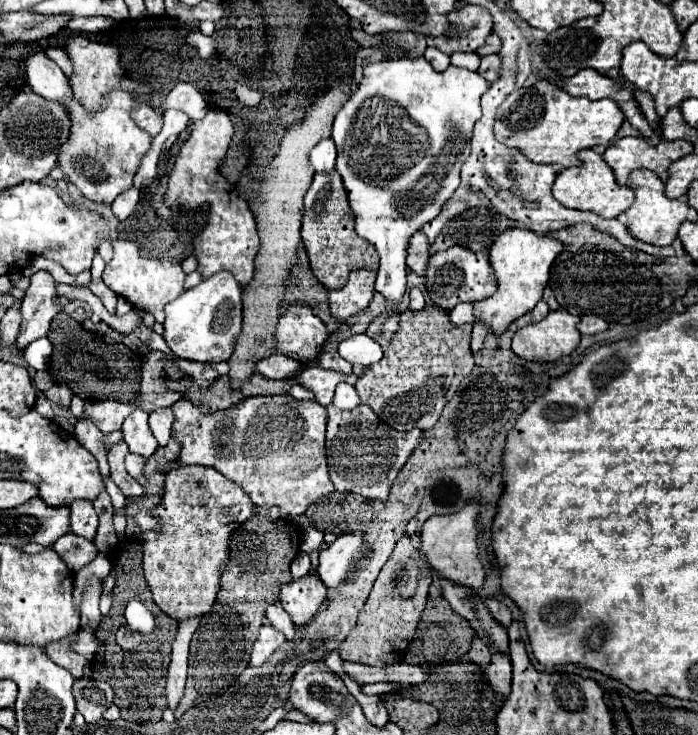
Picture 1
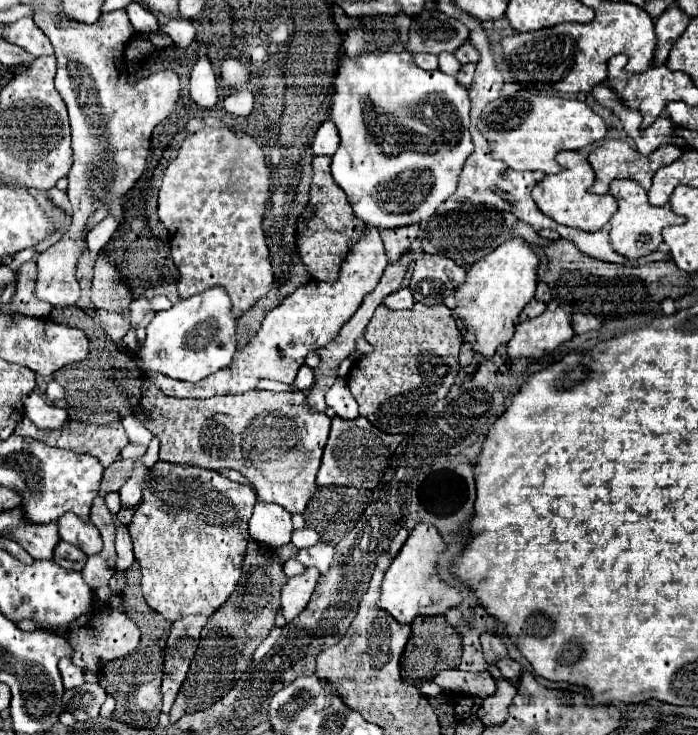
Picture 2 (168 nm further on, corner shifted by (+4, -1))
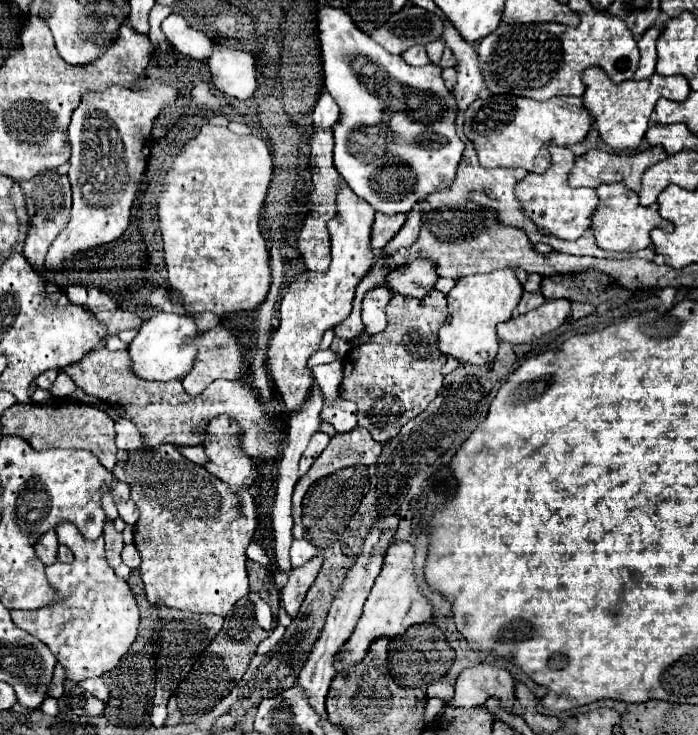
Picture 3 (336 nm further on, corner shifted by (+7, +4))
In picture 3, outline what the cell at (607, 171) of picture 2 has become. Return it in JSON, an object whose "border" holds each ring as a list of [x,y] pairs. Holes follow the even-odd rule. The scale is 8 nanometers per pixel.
{"border":[[[649,146],[643,152],[635,152],[635,154],[615,154],[615,152],[605,152],[605,150],[589,150],[583,156],[577,158],[575,168],[569,176],[569,184],[573,188],[581,188],[581,186],[589,186],[589,188],[597,188],[601,184],[611,184],[611,182],[625,182],[627,188],[631,188],[633,192],[641,190],[641,176],[645,172],[645,168],[665,160],[667,154],[663,148],[659,146]]]}

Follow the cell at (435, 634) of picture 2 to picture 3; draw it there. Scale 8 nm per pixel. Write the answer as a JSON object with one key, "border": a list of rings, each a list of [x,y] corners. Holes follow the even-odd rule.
{"border":[[[431,622],[415,624],[411,626],[405,636],[391,638],[389,642],[389,672],[395,678],[395,682],[403,688],[425,688],[431,682],[443,678],[449,668],[453,666],[455,650],[445,640],[445,634],[439,626]]]}

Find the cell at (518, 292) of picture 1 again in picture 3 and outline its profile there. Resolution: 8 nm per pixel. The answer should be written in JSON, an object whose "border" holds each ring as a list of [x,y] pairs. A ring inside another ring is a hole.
{"border":[[[513,268],[493,270],[489,274],[461,276],[447,294],[449,316],[443,328],[439,330],[439,350],[461,362],[471,362],[479,366],[491,362],[497,354],[497,344],[499,344],[495,326],[499,322],[507,322],[513,316],[521,300],[521,294],[523,286]]]}

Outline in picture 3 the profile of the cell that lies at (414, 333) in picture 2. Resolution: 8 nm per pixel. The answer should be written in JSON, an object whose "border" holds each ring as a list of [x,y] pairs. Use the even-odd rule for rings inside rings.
{"border":[[[431,290],[425,298],[409,298],[395,294],[391,306],[387,306],[387,328],[381,334],[371,336],[365,344],[353,346],[351,352],[343,358],[343,382],[339,386],[339,394],[353,400],[359,406],[359,426],[369,428],[373,440],[385,442],[393,438],[411,418],[421,414],[427,404],[437,396],[443,386],[441,368],[447,362],[447,356],[439,350],[437,332],[447,318],[447,302],[445,294],[439,290]]]}

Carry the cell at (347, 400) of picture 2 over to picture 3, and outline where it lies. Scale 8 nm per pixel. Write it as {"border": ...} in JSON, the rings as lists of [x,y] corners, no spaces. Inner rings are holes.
{"border":[[[337,396],[331,406],[325,406],[321,410],[321,420],[333,424],[337,432],[349,432],[357,426],[357,404],[345,400],[343,396]]]}

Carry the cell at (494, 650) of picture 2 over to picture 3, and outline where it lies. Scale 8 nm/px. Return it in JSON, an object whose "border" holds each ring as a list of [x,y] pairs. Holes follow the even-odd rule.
{"border":[[[483,662],[459,674],[455,682],[455,696],[447,704],[453,708],[473,708],[483,706],[489,696],[501,698],[501,702],[511,708],[515,702],[513,678],[507,668]]]}

